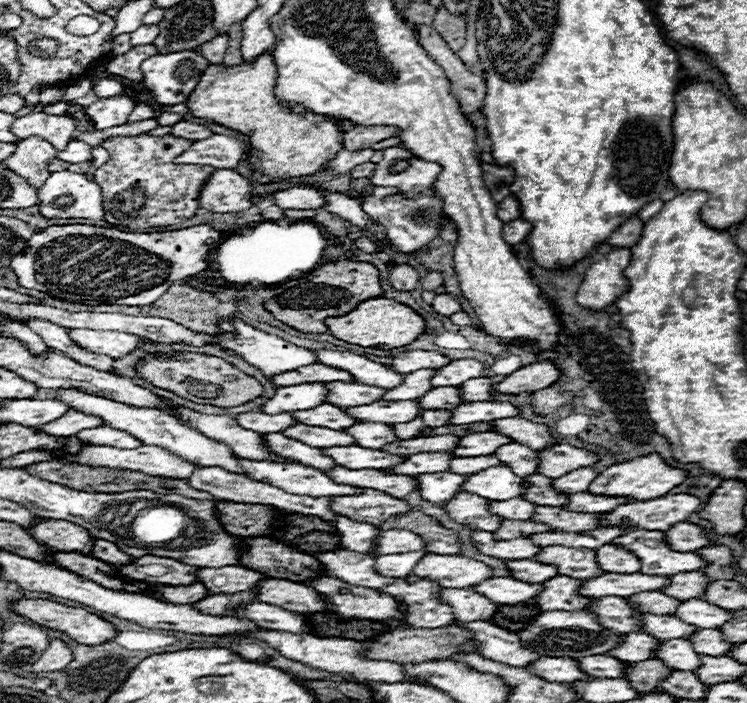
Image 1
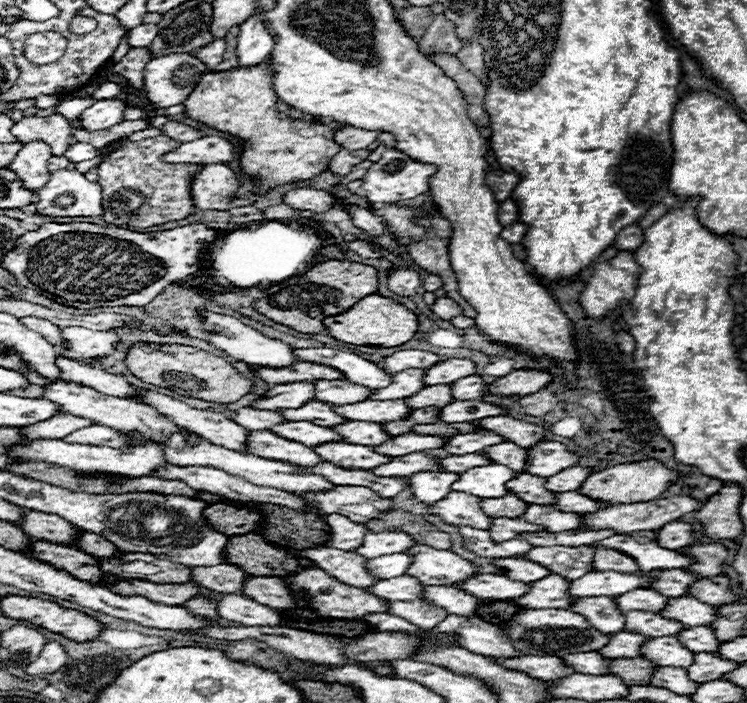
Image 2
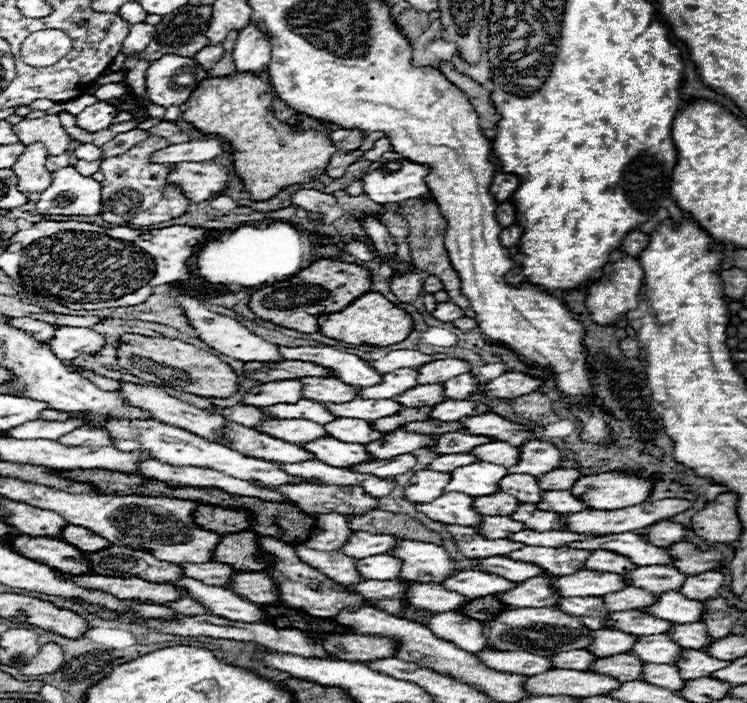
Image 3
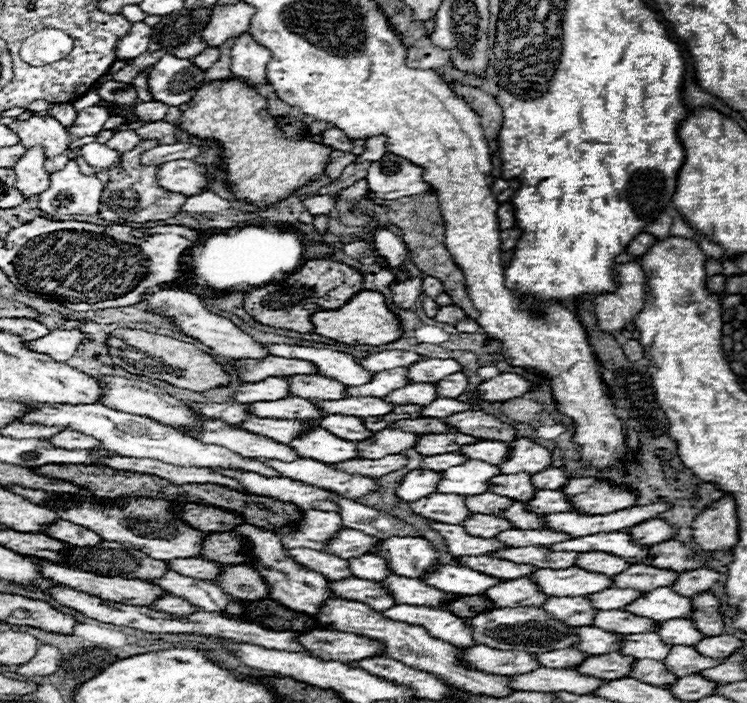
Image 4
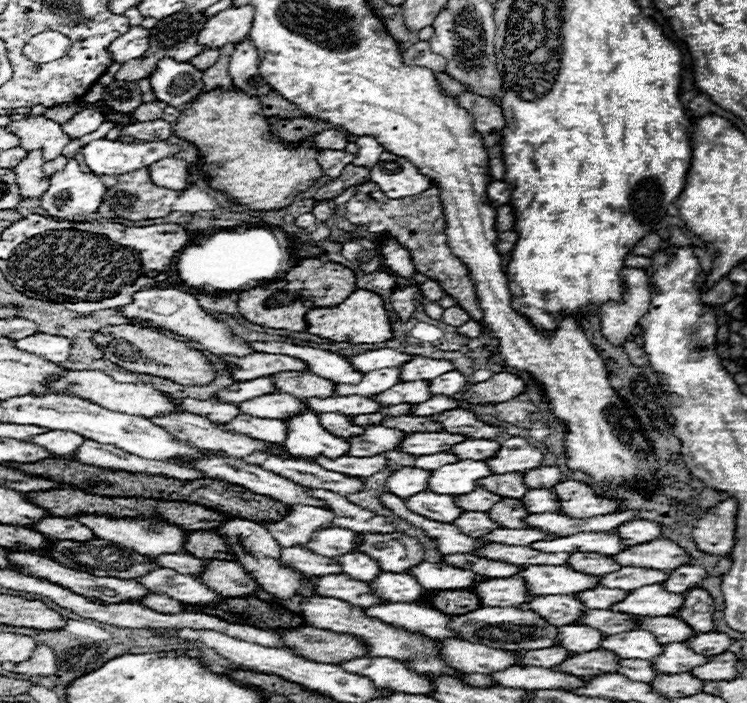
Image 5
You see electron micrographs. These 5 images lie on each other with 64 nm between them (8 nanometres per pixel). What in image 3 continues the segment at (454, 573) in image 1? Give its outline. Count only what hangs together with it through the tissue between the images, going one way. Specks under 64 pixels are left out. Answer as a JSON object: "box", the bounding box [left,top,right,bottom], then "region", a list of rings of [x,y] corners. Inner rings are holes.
{"box":[390,540,464,584],"region":[[[404,540],[390,554],[400,554],[400,558],[404,558],[400,578],[408,578],[414,582],[442,584],[454,572],[464,570],[456,566],[456,562],[450,558],[450,554],[444,548],[428,542]]]}

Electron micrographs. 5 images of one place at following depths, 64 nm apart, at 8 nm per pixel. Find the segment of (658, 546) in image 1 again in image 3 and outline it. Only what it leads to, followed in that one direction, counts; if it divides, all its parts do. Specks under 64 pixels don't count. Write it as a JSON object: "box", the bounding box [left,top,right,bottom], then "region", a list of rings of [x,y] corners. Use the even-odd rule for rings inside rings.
{"box":[568,534,674,566],"region":[[[606,534],[606,536],[584,540],[584,542],[572,542],[568,546],[576,546],[584,550],[612,550],[616,554],[624,554],[636,566],[658,566],[658,564],[672,566],[674,564],[674,558],[668,554],[668,550],[652,546],[642,534]]]}

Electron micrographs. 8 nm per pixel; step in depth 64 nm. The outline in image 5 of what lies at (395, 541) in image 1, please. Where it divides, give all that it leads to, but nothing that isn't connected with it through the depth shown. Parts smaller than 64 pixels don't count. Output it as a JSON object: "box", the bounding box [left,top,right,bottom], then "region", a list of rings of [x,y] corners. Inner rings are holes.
{"box":[304,528,358,558],"region":[[[346,528],[320,530],[312,536],[312,542],[308,542],[308,546],[304,548],[330,558],[344,556],[348,552],[358,552],[358,534]]]}

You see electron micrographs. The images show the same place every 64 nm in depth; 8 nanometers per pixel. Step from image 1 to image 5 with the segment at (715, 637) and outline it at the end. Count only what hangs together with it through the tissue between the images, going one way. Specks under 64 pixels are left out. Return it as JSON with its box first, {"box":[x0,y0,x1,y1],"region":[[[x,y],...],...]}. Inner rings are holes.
{"box":[640,618,696,644],"region":[[[640,618],[640,628],[646,632],[652,632],[660,644],[668,642],[686,642],[688,638],[696,636],[696,632],[686,624],[680,622],[680,618]]]}

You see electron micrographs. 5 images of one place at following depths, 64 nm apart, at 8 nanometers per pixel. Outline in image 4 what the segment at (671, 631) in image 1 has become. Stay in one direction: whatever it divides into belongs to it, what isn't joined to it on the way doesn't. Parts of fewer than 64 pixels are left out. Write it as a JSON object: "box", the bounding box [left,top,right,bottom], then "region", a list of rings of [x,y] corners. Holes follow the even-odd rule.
{"box":[594,610,656,634],"region":[[[600,610],[594,620],[594,626],[616,632],[616,634],[642,634],[642,632],[656,632],[656,622],[644,616],[630,614],[626,610]]]}

